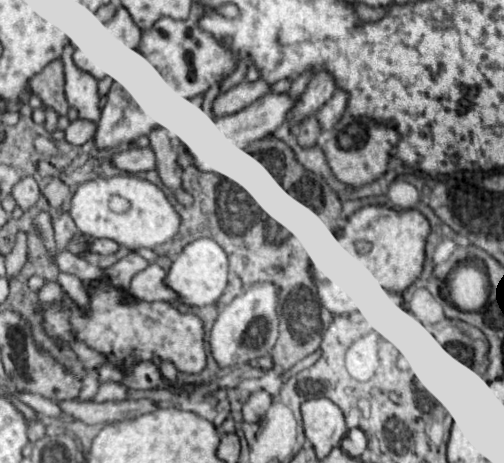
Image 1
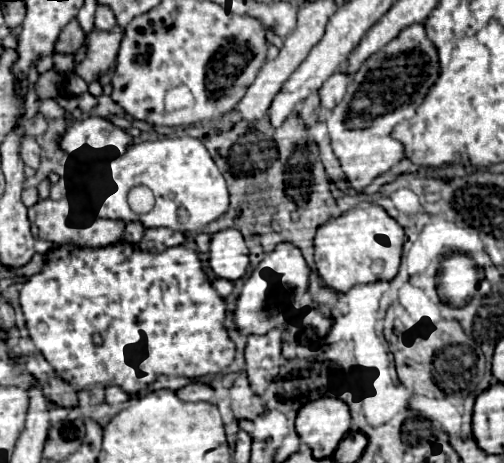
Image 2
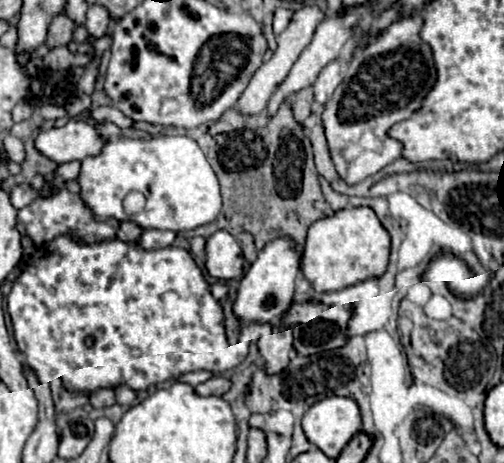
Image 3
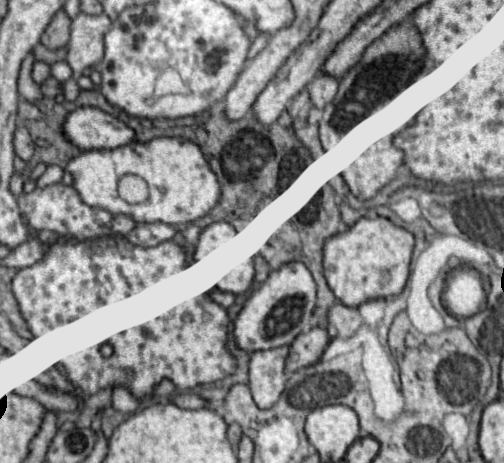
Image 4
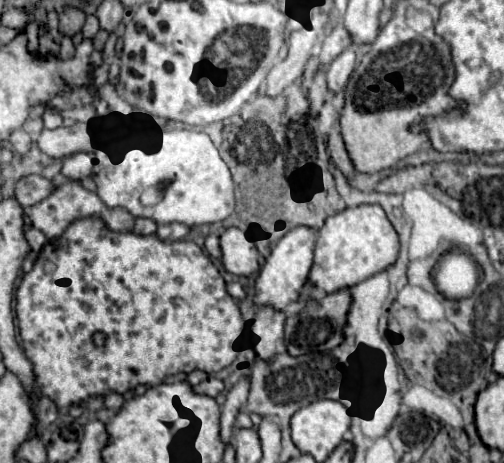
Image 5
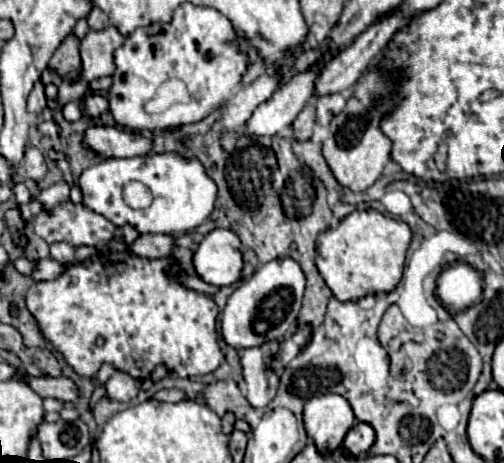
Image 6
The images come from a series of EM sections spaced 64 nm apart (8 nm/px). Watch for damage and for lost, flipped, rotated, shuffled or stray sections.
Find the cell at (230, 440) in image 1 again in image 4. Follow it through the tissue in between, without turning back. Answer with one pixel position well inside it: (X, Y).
(245, 452)

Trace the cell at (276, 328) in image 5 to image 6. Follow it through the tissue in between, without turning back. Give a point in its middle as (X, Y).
(263, 385)

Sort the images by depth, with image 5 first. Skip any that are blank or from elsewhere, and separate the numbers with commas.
5, 3, 2, 4, 6, 1

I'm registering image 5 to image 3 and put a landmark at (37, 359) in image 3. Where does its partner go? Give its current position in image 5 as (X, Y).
(47, 356)

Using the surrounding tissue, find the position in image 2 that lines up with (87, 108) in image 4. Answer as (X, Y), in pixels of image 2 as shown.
(97, 121)

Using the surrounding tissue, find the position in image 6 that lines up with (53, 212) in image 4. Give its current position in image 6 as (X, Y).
(63, 225)

